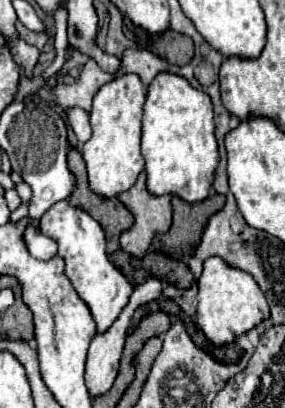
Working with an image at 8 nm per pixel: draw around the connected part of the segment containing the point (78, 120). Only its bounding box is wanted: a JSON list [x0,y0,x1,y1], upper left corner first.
[67,109,91,145]

